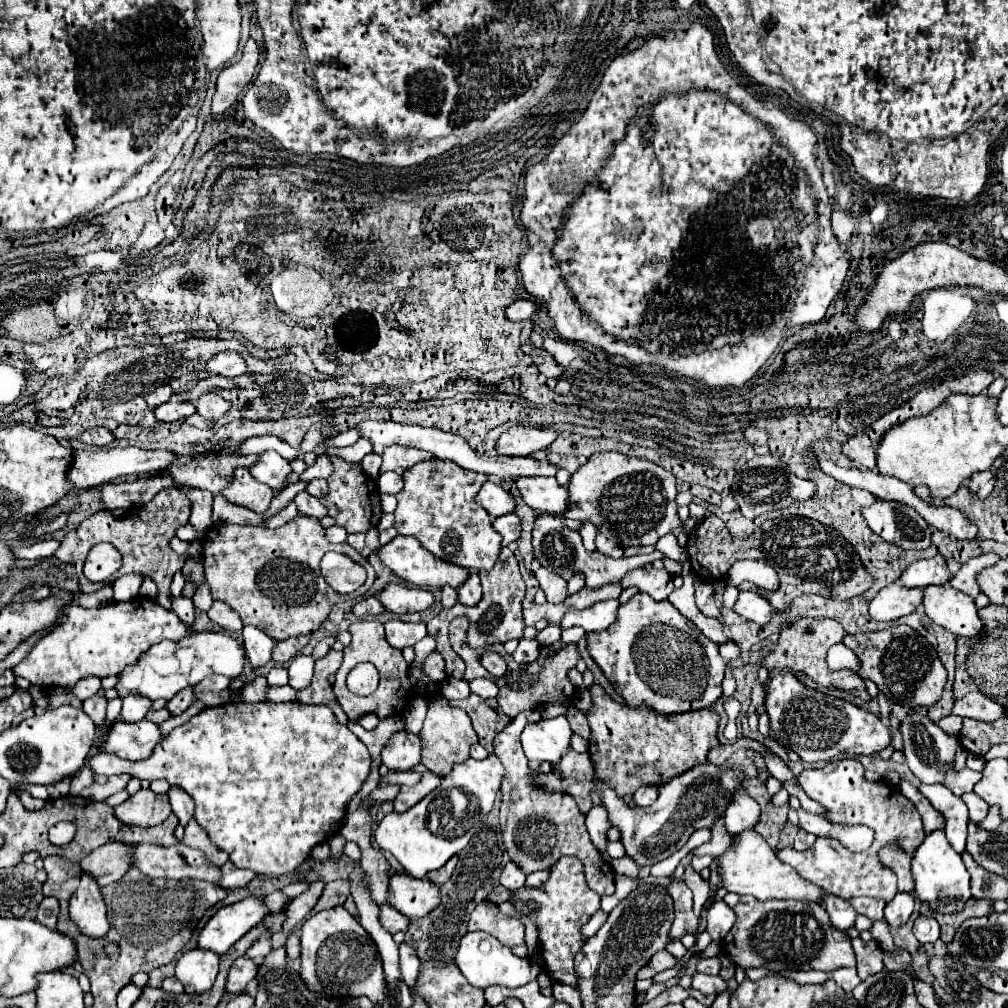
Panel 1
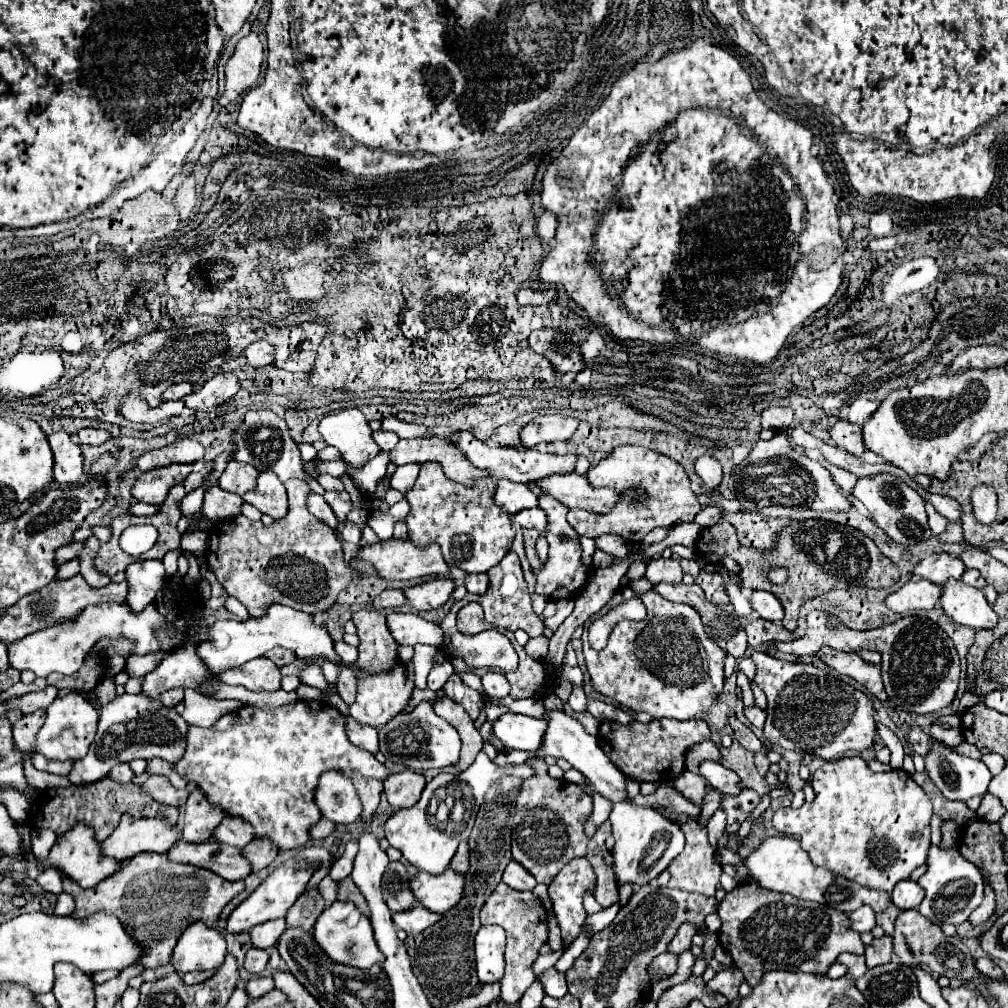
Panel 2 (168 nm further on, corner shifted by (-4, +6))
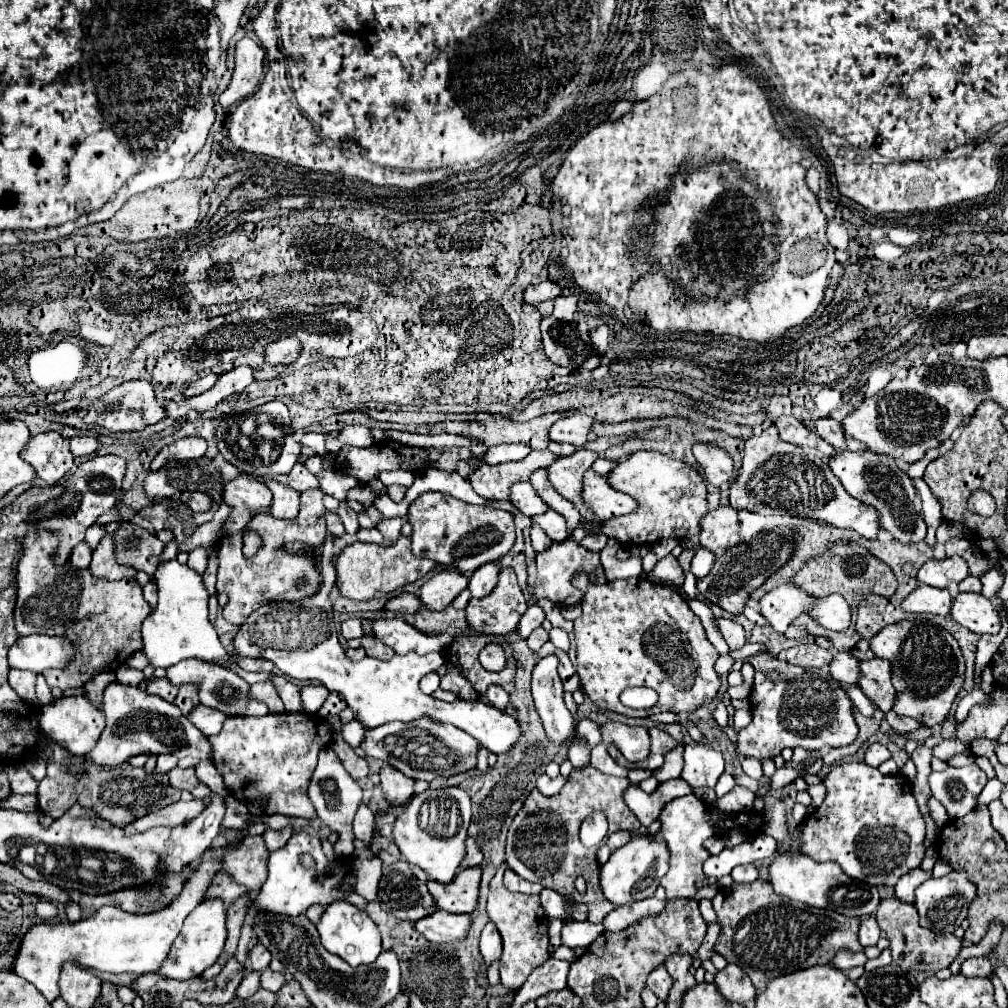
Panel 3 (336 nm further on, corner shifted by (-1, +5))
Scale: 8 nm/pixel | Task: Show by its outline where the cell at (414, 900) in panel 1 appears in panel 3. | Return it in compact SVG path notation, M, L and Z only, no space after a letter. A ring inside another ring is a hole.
M473 866L461 870L451 884L429 882L427 888L441 910L455 914L471 914L477 906L479 882L481 882L481 866Z

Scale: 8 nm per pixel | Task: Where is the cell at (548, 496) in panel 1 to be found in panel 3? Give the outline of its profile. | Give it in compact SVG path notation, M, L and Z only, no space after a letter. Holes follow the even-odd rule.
M595 470L585 472L585 488L583 488L585 504L603 520L631 514L637 508L637 500L625 492L609 486L607 476L597 474Z

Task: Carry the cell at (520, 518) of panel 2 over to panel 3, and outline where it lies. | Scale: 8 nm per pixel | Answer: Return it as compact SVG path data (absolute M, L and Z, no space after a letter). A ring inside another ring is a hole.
M549 510L549 512L545 512L545 514L537 516L537 518L533 518L533 522L539 524L549 534L549 538L555 540L555 542L561 542L561 540L565 540L569 536L569 528L567 528L565 518L561 514L553 512L553 510Z

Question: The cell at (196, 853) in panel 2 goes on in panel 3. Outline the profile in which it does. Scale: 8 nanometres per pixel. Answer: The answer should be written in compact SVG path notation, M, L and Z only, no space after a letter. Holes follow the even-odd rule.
M247 836L239 848L225 856L223 870L233 874L233 878L241 882L249 892L259 892L267 878L267 860L269 850L263 836Z

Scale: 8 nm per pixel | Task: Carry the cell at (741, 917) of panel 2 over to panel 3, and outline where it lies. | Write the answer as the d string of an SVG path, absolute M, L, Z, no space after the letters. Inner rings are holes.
M759 878L759 880L755 880L755 882L749 882L749 884L747 884L747 882L741 882L741 884L731 884L727 890L721 890L721 892L719 892L719 894L713 898L713 908L715 908L717 916L719 916L719 920L727 920L727 934L721 934L721 936L719 936L719 940L717 940L717 944L715 944L715 952L717 952L717 954L721 954L721 956L725 956L725 958L727 958L727 962L735 962L735 964L737 964L737 966L739 966L739 968L741 968L741 970L743 970L743 972L745 972L745 974L751 978L751 982L755 984L757 992L763 992L763 990L765 990L765 984L767 984L771 978L777 978L777 976L783 976L783 974L791 974L791 972L797 972L797 970L805 970L805 968L811 968L811 966L817 966L817 964L829 964L829 962L833 960L835 952L837 952L837 950L841 950L841 948L847 948L847 950L851 950L851 952L859 952L859 950L863 950L863 946L859 944L859 938L857 938L857 930L859 930L859 924L861 924L861 920L859 920L859 918L847 918L847 916L841 916L841 914L837 914L837 912L831 912L831 910L819 910L819 908L811 908L811 906L807 906L807 904L803 904L803 902L795 902L795 900L789 900L789 898L785 898L785 896L779 896L779 894L775 894L775 892L773 892L773 888L771 888L771 882L767 882L767 880L761 880L761 878ZM723 894L727 894L727 906L717 910L717 908L715 908L715 904L717 904L719 900L721 900L721 904L723 904Z

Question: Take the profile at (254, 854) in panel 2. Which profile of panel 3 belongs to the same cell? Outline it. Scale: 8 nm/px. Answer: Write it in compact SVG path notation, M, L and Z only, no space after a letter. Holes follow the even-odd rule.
M287 826L287 828L283 828L283 830L267 830L267 832L263 834L263 838L265 838L265 844L267 844L269 852L279 850L281 846L285 846L287 840L291 838L291 834L293 834L293 828L291 828L291 826Z

